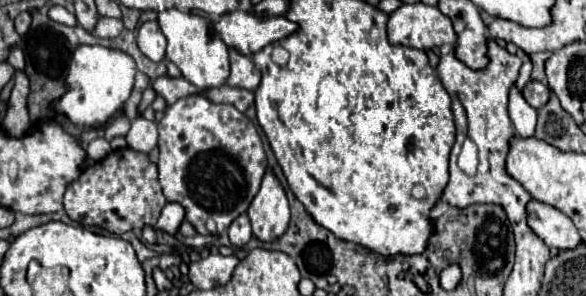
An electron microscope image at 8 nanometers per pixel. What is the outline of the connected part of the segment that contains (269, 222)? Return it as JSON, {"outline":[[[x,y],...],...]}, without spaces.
{"outline":[[[270,169],[262,179],[262,187],[258,195],[248,207],[248,217],[252,223],[254,237],[264,243],[276,241],[288,229],[288,221],[290,221],[288,199],[282,185],[278,183],[278,179],[272,175]]]}

